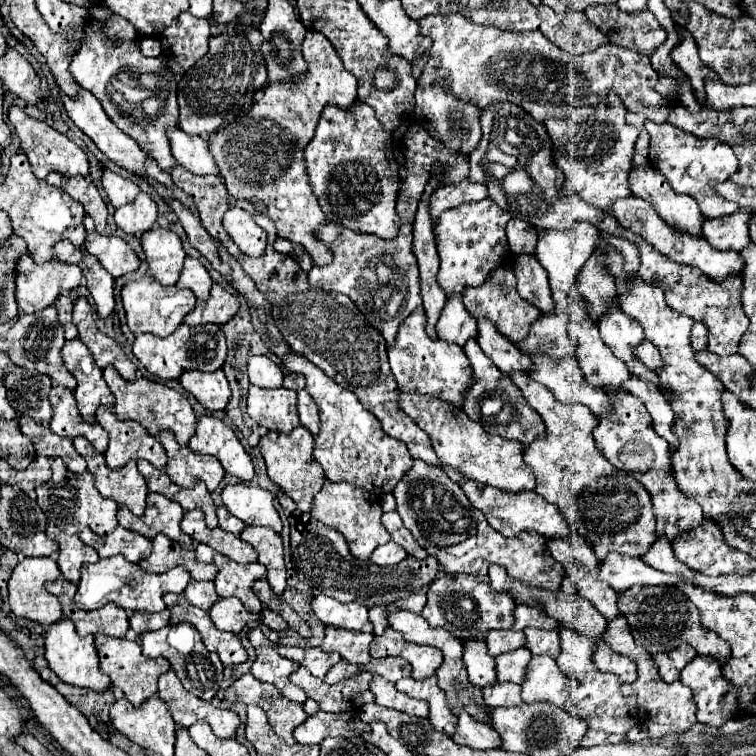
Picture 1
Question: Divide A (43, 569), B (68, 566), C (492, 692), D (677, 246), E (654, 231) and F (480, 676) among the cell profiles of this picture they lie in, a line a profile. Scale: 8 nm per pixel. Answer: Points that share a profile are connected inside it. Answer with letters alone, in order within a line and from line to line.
A
B
C
D E
F

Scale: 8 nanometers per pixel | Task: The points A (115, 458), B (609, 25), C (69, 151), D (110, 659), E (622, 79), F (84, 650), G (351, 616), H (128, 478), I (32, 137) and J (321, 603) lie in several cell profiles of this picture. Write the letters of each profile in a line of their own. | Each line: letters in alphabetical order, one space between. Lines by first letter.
A
B
C I
D
E
F
G J
H

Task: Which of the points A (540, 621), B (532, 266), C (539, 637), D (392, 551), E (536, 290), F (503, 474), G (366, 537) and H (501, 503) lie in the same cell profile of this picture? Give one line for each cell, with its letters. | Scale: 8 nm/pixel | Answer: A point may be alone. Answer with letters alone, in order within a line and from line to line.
A
B E
C
D
F
G
H

